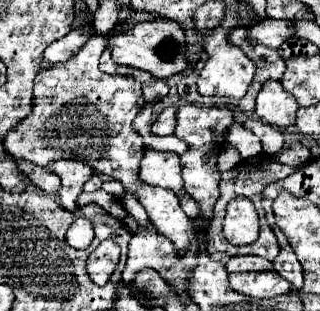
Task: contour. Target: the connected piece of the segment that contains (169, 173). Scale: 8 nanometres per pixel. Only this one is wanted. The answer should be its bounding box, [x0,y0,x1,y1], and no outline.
[139,149,199,217]

